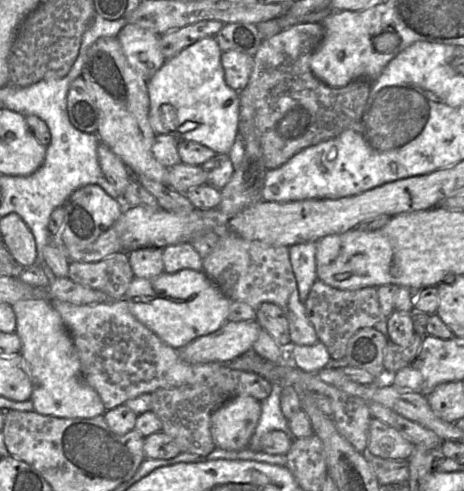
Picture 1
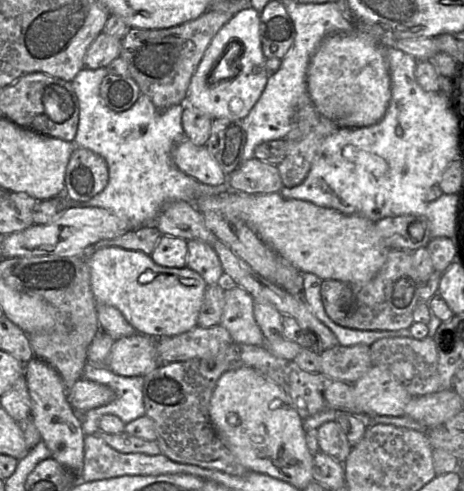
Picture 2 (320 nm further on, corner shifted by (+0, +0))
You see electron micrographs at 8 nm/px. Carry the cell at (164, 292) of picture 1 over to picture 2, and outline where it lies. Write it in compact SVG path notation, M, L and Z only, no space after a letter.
M98 247L90 261L91 290L96 302L118 309L137 333L153 338L172 337L198 325L198 315L208 287L196 271L164 267L142 251Z

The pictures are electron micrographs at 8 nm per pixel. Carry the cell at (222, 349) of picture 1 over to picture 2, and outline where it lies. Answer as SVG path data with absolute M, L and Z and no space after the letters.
M136 333L115 340L106 367L124 377L148 375L159 367L157 339Z

